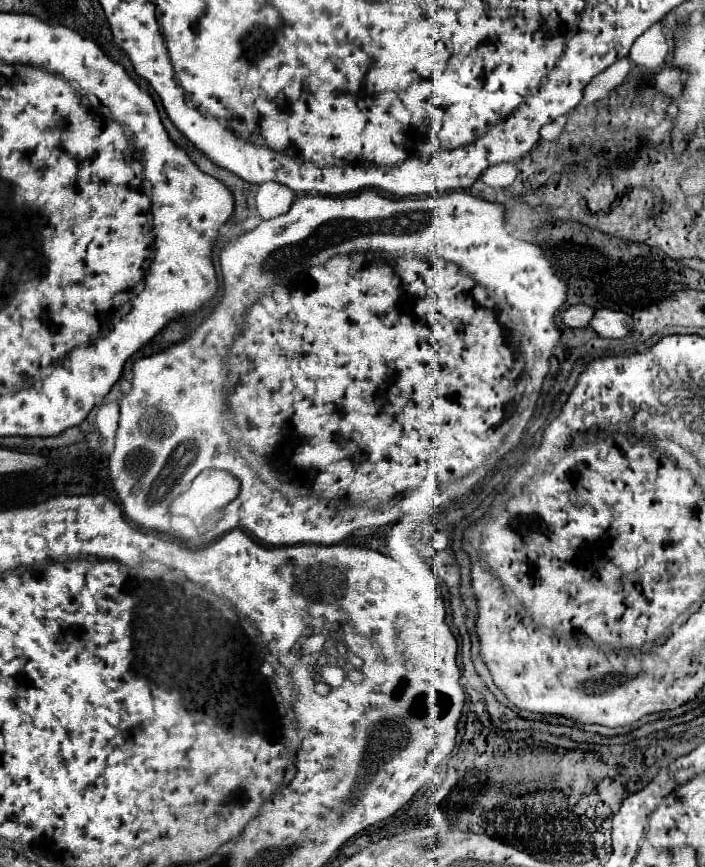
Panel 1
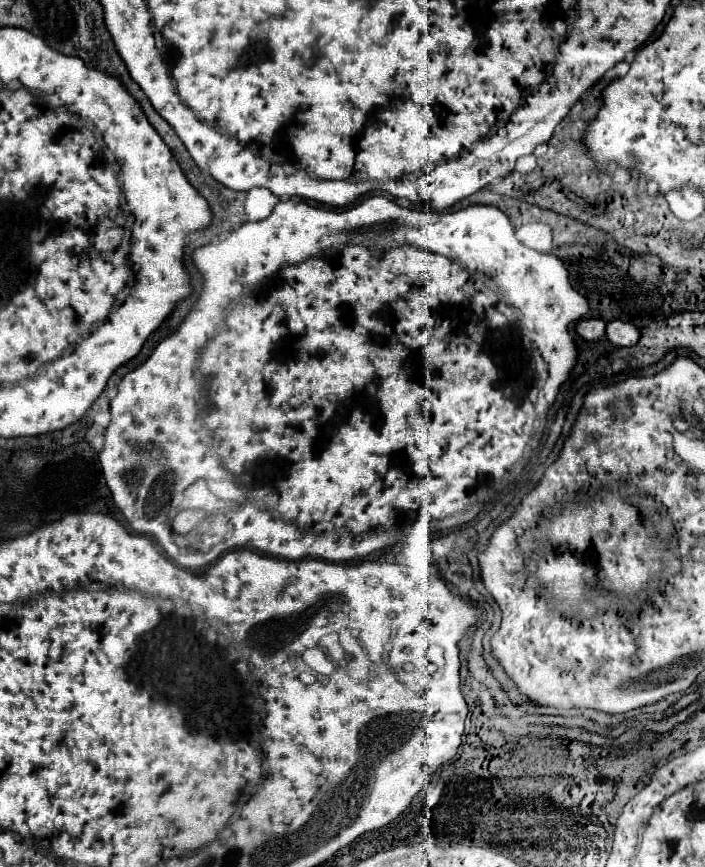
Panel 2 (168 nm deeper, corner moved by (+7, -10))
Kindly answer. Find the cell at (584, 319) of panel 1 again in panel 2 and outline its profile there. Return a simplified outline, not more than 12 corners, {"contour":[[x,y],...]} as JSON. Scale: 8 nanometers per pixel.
{"contour":[[579,320],[575,332],[583,340],[597,340],[605,334],[605,320]]}

